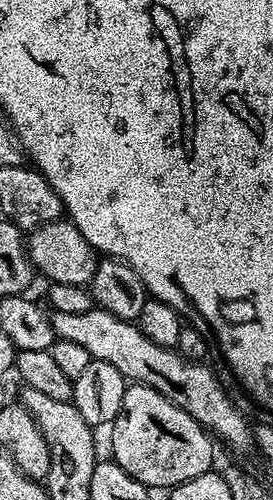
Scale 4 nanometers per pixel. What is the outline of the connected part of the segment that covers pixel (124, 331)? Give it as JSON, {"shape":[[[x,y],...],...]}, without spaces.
{"shape":[[[93,306],[85,314],[61,314],[52,311],[50,318],[58,339],[77,342],[82,348],[89,350],[93,360],[109,362],[109,366],[117,366],[117,370],[121,370],[121,374],[128,381],[157,390],[165,398],[169,398],[169,402],[190,414],[214,437],[220,436],[227,440],[235,451],[247,452],[255,448],[252,421],[247,421],[242,410],[231,401],[230,394],[215,377],[210,363],[186,360],[174,348],[157,346],[157,342],[145,338],[138,323],[117,318],[98,306]]]}

